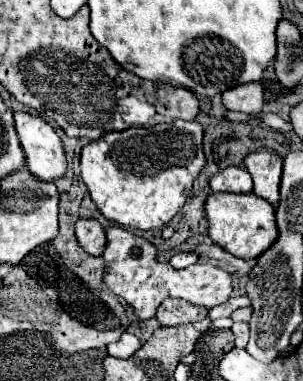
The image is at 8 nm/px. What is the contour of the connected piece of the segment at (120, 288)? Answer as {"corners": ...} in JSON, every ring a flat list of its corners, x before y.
{"corners":[[110,225,106,229,106,251,104,251,104,265,106,275,104,283,112,293,122,297,126,303,130,303,138,317,150,319,156,315,156,309,160,307,164,297,180,297,190,303,198,303,206,309,212,309,220,303,226,303,232,293,232,277,228,271,212,267,212,265,190,265,186,269,174,269,170,263,158,263,156,261,156,247,148,243,142,237,136,237,134,233,128,233,124,227]]}

